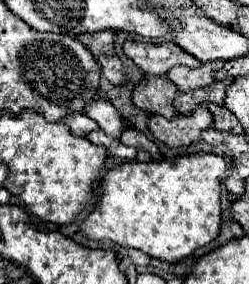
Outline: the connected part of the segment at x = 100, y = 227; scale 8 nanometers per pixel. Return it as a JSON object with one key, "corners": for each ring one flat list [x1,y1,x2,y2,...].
{"corners":[[215,153,183,155,171,165,169,161,117,165,103,177,99,203,83,221,81,231,93,241,113,241,121,247,141,249,155,259,179,263,219,235,219,185,225,169,225,159]]}

